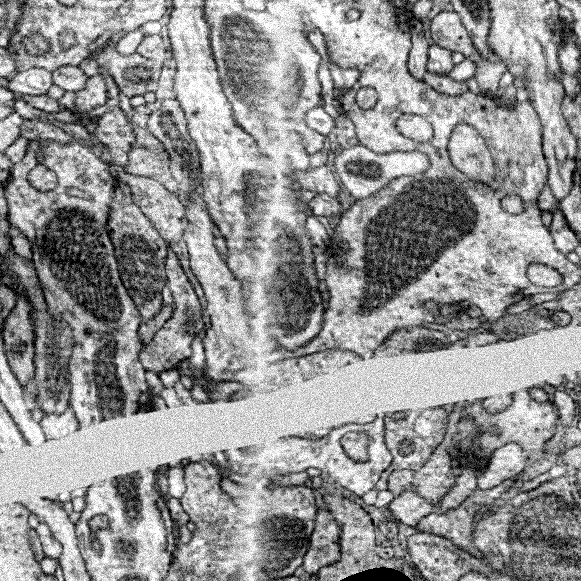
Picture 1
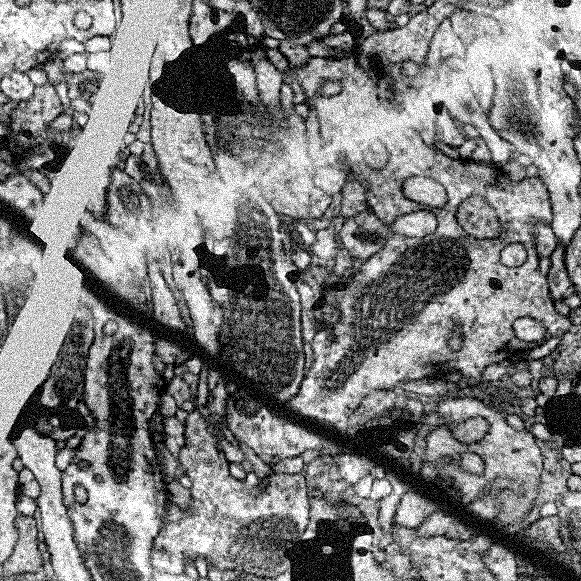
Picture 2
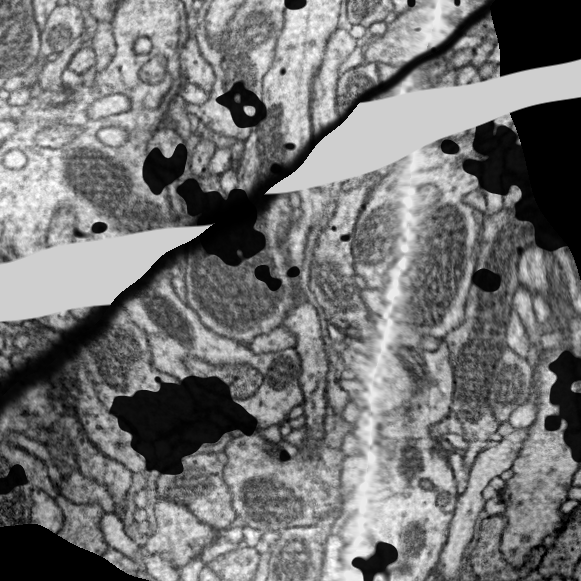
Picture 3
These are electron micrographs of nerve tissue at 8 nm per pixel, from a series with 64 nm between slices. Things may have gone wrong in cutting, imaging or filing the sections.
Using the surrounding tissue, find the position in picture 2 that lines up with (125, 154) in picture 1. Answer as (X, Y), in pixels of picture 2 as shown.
(98, 197)

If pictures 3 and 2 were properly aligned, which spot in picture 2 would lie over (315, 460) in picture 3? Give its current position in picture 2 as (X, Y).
(222, 499)

